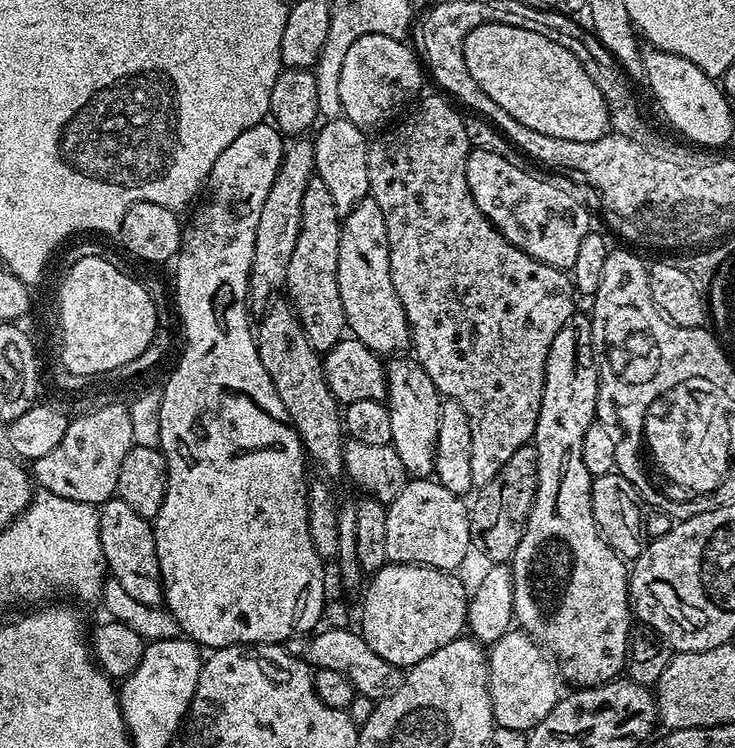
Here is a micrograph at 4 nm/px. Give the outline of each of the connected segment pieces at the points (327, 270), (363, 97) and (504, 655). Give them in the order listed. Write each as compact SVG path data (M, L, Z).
M313 178L306 186L306 194L302 198L302 222L298 242L294 246L294 254L290 254L290 266L288 267L288 283L286 285L287 299L290 301L296 317L304 328L306 338L316 351L327 354L334 345L346 336L346 321L342 306L342 297L338 290L338 242L340 241L340 225L342 214L334 206L334 198L330 192L330 186L319 178Z
M376 33L363 35L350 46L337 73L338 104L344 110L345 119L365 130L384 123L387 125L390 122L388 120L417 94L424 82L425 73L417 51L415 54L408 46L405 41Z
M510 630L488 652L488 704L499 727L531 732L560 700L562 677L555 660L523 630Z

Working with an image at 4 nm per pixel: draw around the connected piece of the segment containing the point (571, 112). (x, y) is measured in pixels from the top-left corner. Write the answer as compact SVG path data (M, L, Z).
M483 24L464 39L465 60L478 86L510 114L518 118L522 126L538 130L538 134L550 134L550 138L570 138L570 142L594 142L609 135L610 121L608 103L604 101L602 90L586 74L582 62L574 52L560 44L559 39L532 28L519 28L505 24Z

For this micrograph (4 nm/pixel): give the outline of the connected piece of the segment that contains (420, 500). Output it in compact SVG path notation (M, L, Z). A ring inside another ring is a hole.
M412 478L404 485L392 503L387 505L386 554L393 564L424 564L427 568L456 570L468 556L468 547L473 547L470 508L463 504L457 493L446 490L435 478Z

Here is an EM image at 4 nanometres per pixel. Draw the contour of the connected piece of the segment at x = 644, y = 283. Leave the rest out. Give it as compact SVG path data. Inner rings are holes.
M613 247L609 251L606 270L602 270L600 285L591 301L592 345L600 369L600 400L608 400L621 431L622 448L617 448L615 469L642 490L648 482L645 466L638 466L644 448L636 446L644 446L646 410L666 390L684 381L684 372L688 372L688 344L684 340L688 340L688 332L680 332L682 326L672 323L652 301L646 260L624 248Z

